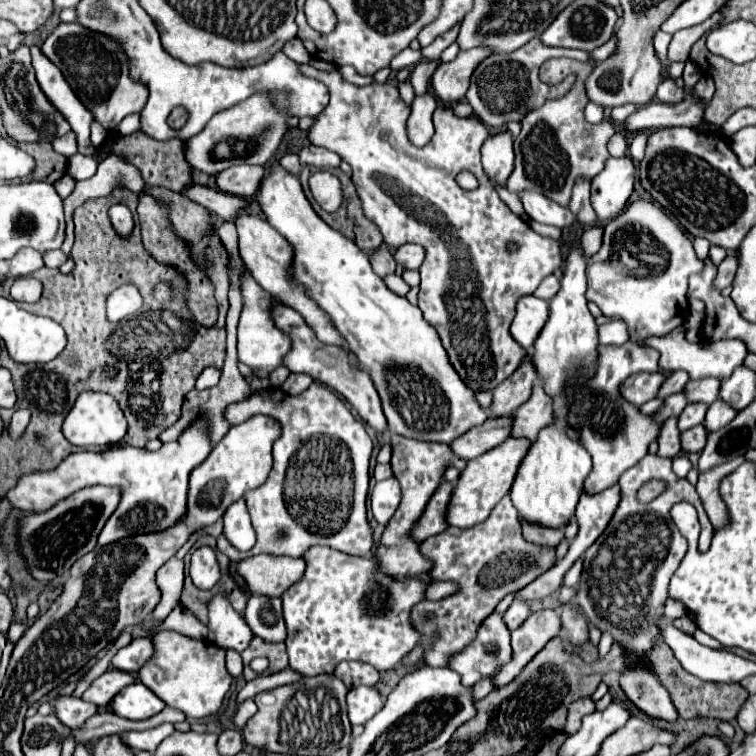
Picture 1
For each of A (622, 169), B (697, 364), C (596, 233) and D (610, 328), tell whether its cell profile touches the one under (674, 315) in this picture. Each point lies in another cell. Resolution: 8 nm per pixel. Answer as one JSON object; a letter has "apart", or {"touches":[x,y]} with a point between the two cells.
{"A":{"touches":[616,215]},"B":{"touches":[661,335]},"C":{"touches":[601,244]},"D":{"touches":[626,326]}}

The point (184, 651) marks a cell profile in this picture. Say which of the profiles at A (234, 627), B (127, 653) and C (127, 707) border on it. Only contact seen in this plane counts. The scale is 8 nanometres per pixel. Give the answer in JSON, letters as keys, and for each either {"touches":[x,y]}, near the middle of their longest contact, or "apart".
{"A":{"touches":[215,645]},"B":{"touches":[152,657]},"C":{"touches":[151,691]}}

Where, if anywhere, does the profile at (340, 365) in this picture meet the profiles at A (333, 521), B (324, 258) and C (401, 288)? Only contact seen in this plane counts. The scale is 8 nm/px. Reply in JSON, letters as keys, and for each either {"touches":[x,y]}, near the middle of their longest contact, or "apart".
{"A":{"touches":[342,398]},"B":{"touches":[378,396]},"C":"apart"}

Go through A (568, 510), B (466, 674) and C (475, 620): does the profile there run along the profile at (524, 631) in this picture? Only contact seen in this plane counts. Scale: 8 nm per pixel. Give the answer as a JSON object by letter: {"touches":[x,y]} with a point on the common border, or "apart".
{"A":"apart","B":{"touches":[511,654]},"C":"apart"}

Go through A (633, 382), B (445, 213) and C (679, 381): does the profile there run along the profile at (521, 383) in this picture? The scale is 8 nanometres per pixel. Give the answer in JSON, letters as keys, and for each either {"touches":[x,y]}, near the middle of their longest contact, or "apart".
{"A":"apart","B":{"touches":[512,373]},"C":"apart"}

